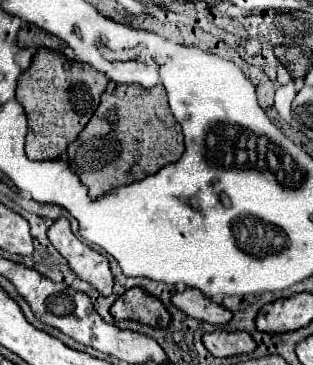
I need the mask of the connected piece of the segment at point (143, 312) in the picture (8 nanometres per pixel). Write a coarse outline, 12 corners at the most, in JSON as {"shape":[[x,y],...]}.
{"shape":[[143,289],[125,291],[113,317],[165,329],[171,323],[161,299]]}

